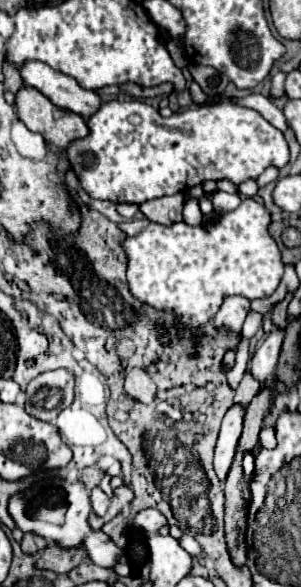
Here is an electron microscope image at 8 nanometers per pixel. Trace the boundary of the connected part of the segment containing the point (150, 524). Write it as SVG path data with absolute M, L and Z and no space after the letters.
M146 508L146 510L140 510L136 516L134 516L134 526L138 526L140 530L144 532L158 532L162 526L166 526L166 518L154 510L154 508Z

